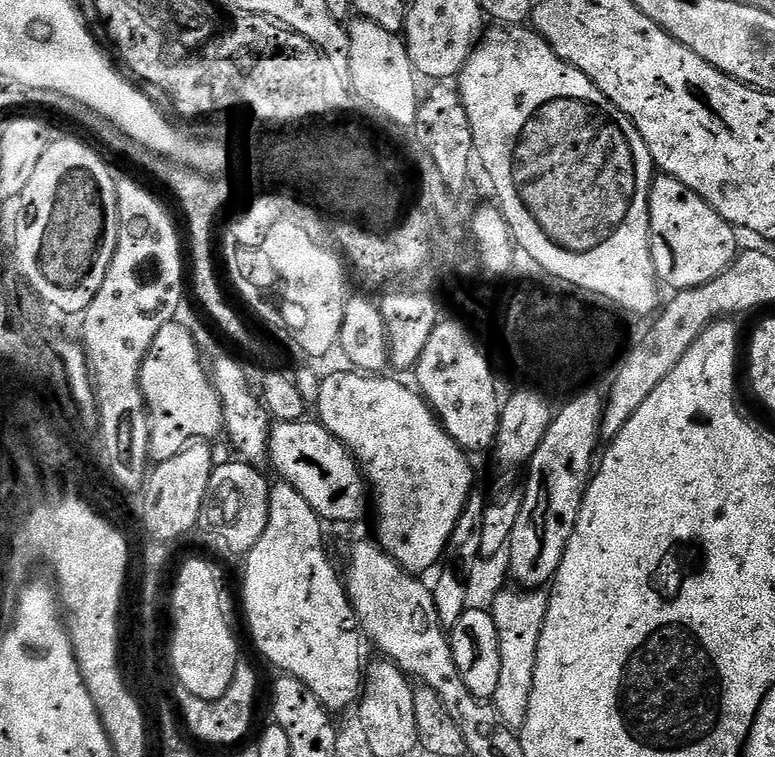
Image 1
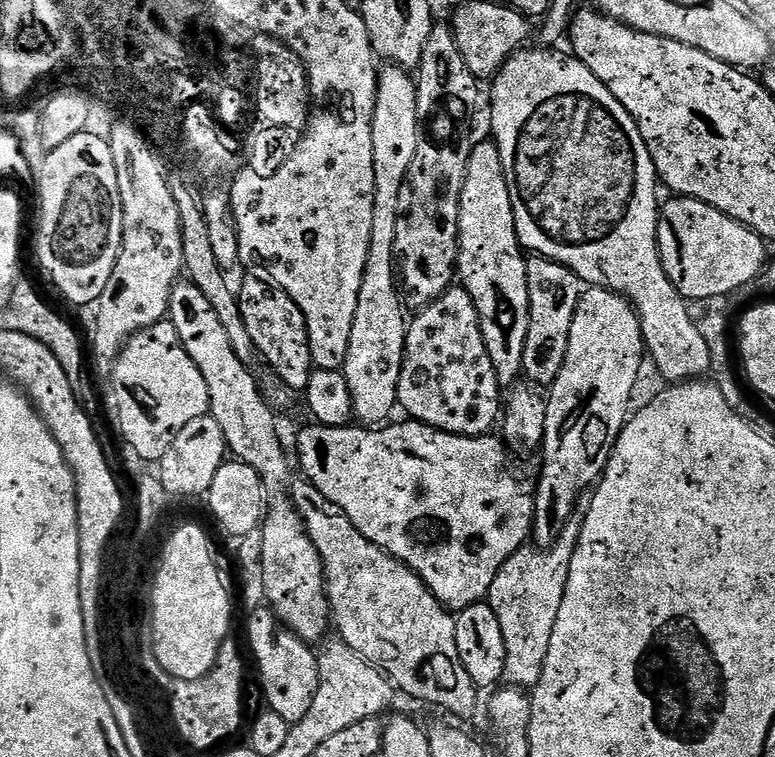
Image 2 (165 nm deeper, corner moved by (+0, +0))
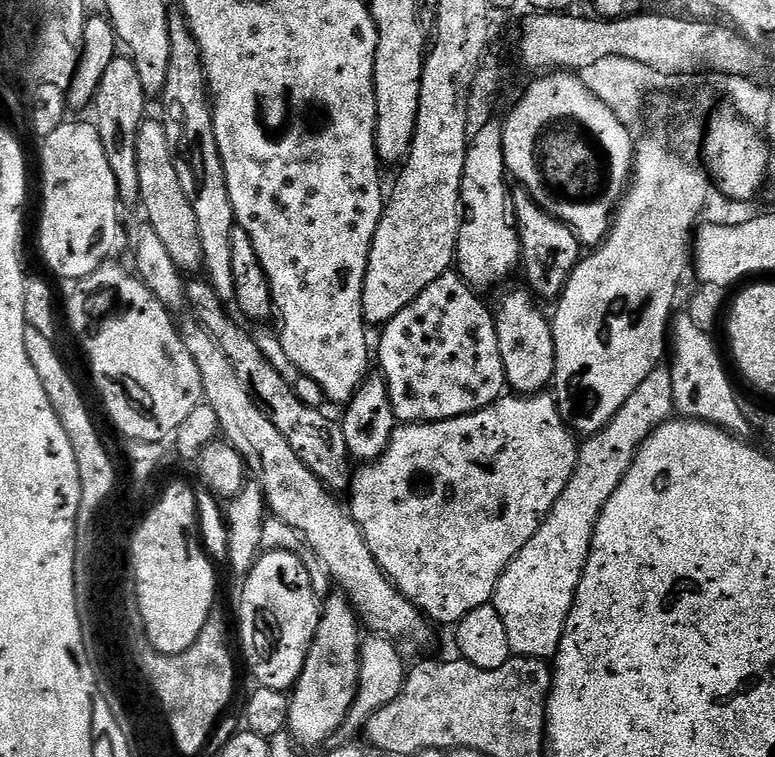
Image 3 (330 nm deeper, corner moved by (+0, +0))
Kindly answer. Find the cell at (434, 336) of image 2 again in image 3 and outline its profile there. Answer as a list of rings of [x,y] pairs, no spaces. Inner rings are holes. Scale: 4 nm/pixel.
[[[449,270],[443,276],[439,276],[434,282],[430,282],[430,286],[426,286],[426,290],[422,290],[422,294],[418,294],[418,298],[414,298],[414,302],[410,302],[410,306],[406,306],[406,310],[402,310],[396,315],[389,324],[383,325],[380,336],[380,368],[388,393],[390,394],[390,402],[394,406],[394,414],[397,421],[406,424],[418,424],[421,422],[431,422],[433,420],[449,420],[450,418],[458,418],[459,416],[469,416],[475,412],[480,412],[486,406],[490,406],[499,400],[506,392],[506,381],[504,378],[504,367],[502,366],[502,354],[498,350],[498,334],[496,333],[496,318],[493,309],[487,308],[482,301],[479,300],[477,289],[466,283],[463,276],[455,271]]]

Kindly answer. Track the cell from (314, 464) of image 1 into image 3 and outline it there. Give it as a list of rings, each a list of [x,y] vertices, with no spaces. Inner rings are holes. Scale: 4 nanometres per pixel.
[[[505,394],[490,406],[469,416],[418,424],[401,423],[397,426],[390,438],[390,446],[386,446],[380,459],[365,463],[355,469],[350,489],[350,497],[352,496],[350,511],[357,526],[364,532],[366,542],[370,546],[370,554],[374,554],[378,566],[384,571],[384,575],[396,585],[396,589],[415,608],[420,609],[429,621],[437,620],[440,624],[456,626],[462,618],[466,618],[466,614],[470,614],[470,610],[478,610],[483,604],[492,603],[492,596],[496,592],[506,566],[510,566],[510,562],[520,553],[522,546],[526,546],[526,542],[534,538],[534,534],[540,528],[540,523],[548,517],[554,502],[558,502],[558,494],[566,490],[566,482],[570,482],[579,457],[577,437],[562,418],[555,395]]]

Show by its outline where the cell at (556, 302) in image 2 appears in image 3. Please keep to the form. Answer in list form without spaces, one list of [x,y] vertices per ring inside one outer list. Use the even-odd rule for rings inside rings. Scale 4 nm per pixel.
[[[519,186],[513,187],[510,195],[512,197],[512,215],[516,218],[516,229],[520,235],[522,273],[524,272],[525,278],[528,279],[527,287],[532,295],[541,301],[555,302],[563,295],[570,274],[582,259],[580,240],[566,225],[558,222],[546,210],[542,210],[542,206],[526,189]]]

